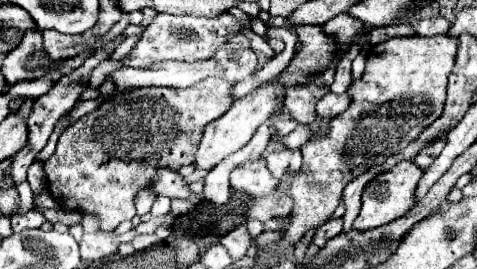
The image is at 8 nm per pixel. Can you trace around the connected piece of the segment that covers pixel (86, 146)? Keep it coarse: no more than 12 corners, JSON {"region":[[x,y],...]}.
{"region":[[232,84],[136,88],[44,162],[66,210],[114,230],[158,168],[192,164]]}

